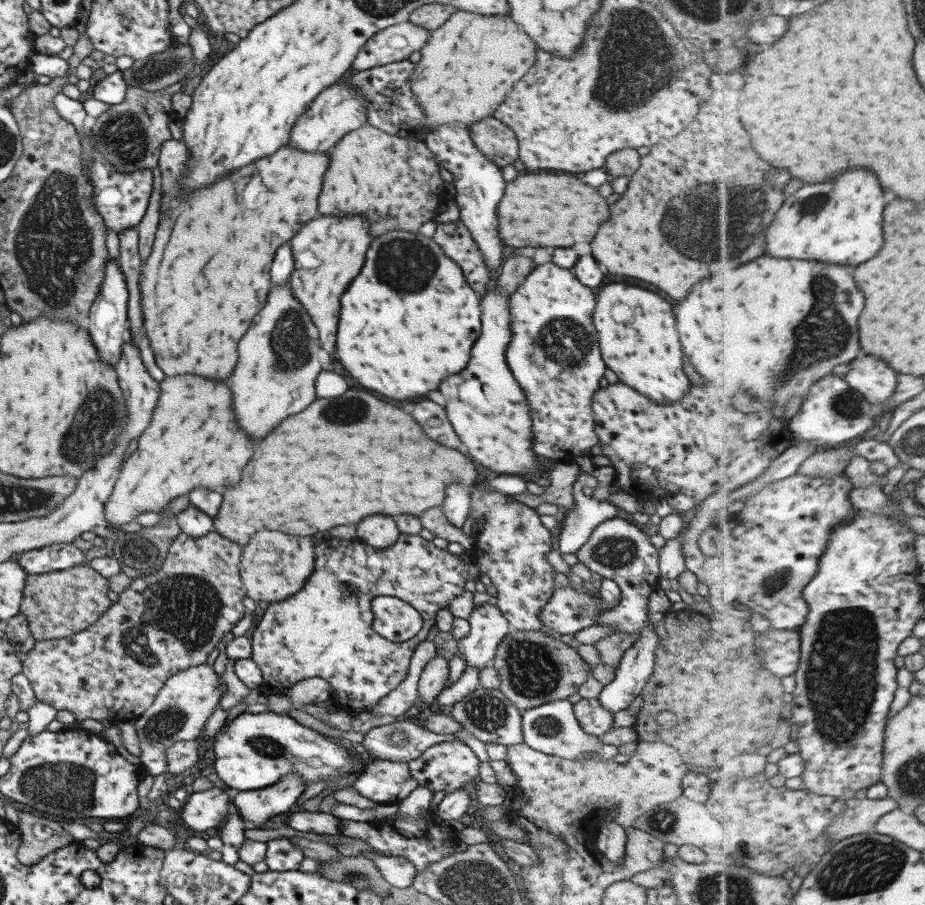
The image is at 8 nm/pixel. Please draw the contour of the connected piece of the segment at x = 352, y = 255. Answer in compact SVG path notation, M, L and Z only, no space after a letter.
M322 214L305 222L300 232L290 240L292 256L296 262L289 285L293 295L308 311L319 330L321 348L328 354L334 352L336 344L336 324L340 314L341 296L360 272L372 241L373 236L369 233L369 220L366 217Z

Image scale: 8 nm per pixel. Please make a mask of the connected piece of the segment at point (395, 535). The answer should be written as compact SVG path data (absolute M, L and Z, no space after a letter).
M374 514L358 524L355 538L376 548L386 548L400 538L400 532L390 516Z

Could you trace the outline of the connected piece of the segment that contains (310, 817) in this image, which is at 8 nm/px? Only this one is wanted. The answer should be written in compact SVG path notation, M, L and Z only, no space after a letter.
M293 809L288 815L287 826L300 832L314 832L314 834L341 834L341 820L330 813L311 812Z

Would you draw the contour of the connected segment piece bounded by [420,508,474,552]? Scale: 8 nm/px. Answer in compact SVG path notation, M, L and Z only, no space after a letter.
M430 508L430 510L426 510L426 512L420 516L420 520L422 520L422 528L427 529L434 537L446 539L449 542L458 542L458 544L462 544L468 552L474 547L474 537L468 537L464 534L462 528L452 526L452 524L446 520L442 508Z

